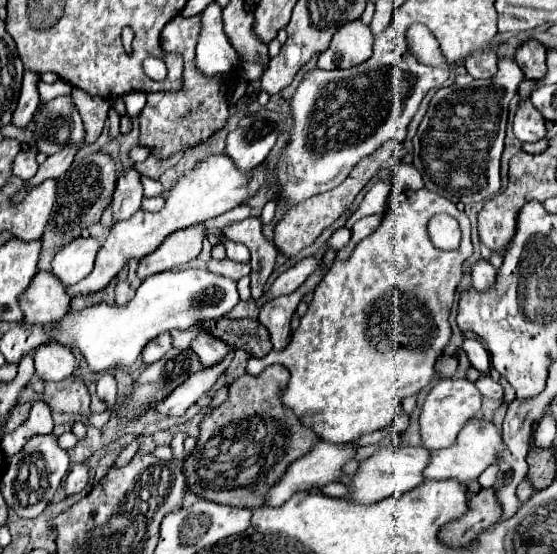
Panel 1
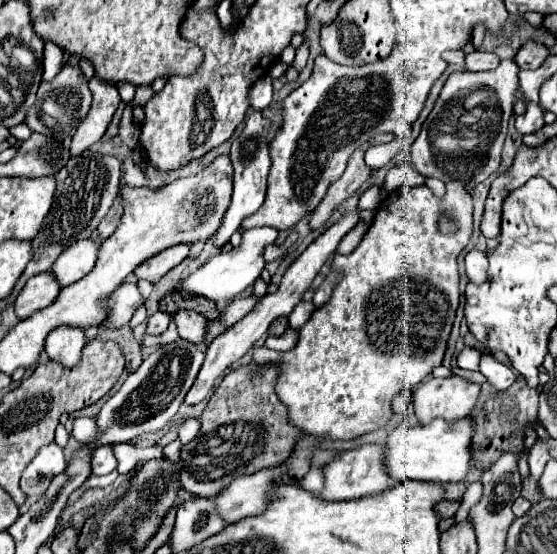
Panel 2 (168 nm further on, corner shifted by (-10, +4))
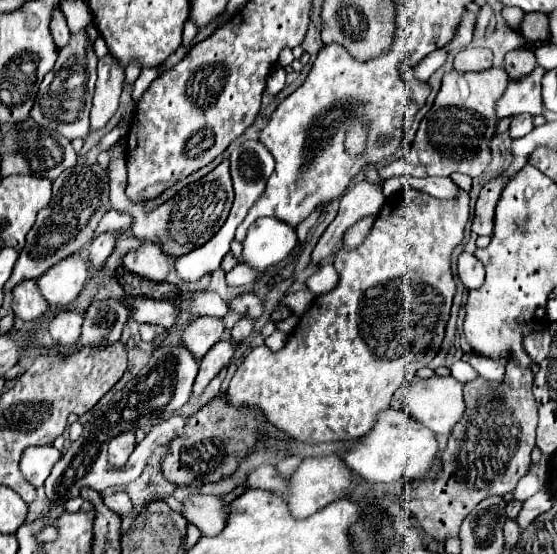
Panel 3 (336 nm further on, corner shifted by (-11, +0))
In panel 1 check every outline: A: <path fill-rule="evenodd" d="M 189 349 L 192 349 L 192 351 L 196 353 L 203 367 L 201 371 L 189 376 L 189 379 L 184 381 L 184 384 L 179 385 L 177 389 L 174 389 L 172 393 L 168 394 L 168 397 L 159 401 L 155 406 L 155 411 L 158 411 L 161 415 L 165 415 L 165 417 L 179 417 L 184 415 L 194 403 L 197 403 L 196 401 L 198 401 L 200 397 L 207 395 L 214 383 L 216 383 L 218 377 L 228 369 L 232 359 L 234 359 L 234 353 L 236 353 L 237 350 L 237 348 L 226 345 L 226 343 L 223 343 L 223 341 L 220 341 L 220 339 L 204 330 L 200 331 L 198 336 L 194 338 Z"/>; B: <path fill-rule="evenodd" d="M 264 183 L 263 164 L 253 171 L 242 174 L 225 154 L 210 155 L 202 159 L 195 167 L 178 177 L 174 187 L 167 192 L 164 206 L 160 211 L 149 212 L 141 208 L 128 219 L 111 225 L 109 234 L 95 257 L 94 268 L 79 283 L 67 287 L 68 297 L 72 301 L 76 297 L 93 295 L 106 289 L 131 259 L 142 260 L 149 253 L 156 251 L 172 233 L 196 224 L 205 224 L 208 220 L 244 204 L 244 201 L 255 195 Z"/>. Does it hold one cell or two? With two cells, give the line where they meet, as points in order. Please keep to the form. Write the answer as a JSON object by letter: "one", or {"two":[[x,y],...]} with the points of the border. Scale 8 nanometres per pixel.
{"A":{"two":[[229,346],[226,354],[220,360],[211,365],[203,366]]},"B":"one"}

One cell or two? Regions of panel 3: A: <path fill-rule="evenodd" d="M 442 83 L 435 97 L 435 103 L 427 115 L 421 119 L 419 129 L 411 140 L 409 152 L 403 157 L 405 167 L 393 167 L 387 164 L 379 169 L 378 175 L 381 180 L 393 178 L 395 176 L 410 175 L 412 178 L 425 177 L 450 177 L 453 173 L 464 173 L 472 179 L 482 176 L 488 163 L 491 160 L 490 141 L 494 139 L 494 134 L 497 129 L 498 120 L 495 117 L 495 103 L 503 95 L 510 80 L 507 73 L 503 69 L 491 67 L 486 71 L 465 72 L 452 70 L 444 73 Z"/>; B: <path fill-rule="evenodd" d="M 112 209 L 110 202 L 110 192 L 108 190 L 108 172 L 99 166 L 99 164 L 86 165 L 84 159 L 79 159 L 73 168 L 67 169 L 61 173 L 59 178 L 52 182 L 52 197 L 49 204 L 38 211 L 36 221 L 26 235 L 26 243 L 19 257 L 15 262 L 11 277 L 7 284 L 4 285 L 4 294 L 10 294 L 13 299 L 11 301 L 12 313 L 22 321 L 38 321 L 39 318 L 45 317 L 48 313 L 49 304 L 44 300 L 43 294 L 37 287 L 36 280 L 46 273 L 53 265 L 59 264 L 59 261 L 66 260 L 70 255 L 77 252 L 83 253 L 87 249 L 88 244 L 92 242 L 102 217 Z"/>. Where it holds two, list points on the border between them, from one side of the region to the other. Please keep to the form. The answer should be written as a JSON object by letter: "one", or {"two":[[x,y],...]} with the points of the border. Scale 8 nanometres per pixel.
{"A":"one","B":{"two":[[35,280],[32,278],[21,280],[10,293]]}}

